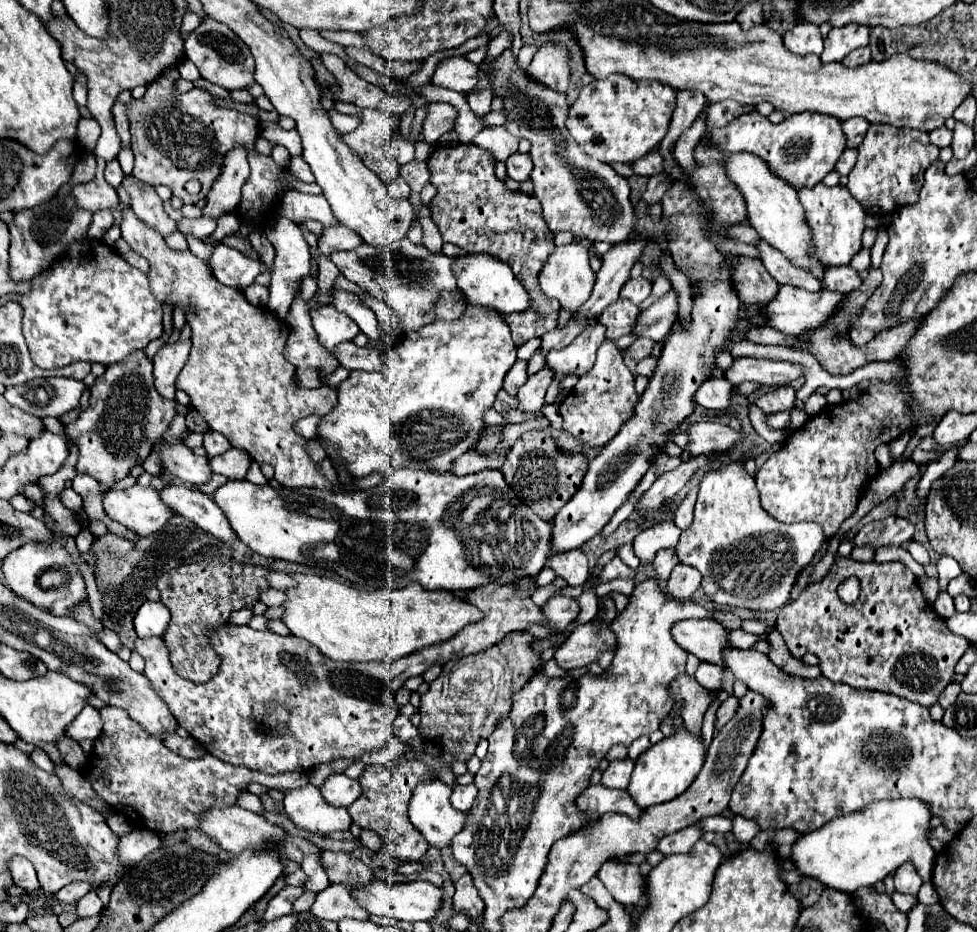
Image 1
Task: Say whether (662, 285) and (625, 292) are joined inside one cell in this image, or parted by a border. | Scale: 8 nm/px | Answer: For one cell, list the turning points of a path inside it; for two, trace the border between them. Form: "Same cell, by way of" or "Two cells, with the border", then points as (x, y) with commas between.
Two cells, with the border (638, 306), (650, 296), (652, 292), (652, 284)

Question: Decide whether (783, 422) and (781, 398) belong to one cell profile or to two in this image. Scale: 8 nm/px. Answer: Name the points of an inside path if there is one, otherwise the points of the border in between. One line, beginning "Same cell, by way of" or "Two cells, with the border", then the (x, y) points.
Two cells, with the border (767, 416), (782, 411), (792, 411)

